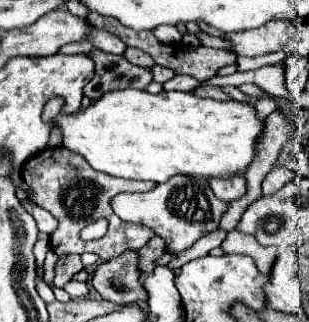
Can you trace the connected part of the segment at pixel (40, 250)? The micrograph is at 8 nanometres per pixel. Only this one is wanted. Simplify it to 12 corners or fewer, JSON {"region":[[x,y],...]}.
{"region":[[39,239],[33,252],[37,273],[44,276],[46,253],[51,250],[49,240]]}

